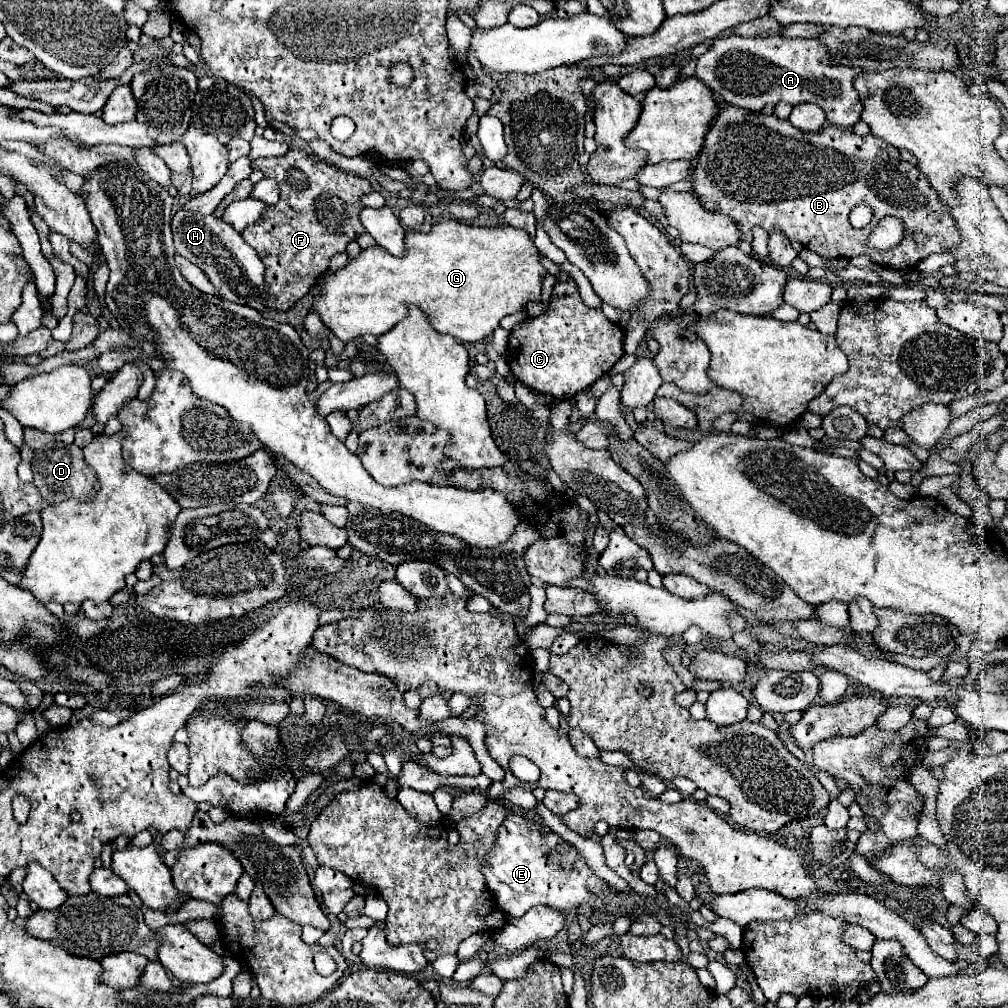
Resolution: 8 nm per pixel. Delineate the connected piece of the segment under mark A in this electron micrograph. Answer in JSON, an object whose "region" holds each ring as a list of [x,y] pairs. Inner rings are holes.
{"region":[[[722,36],[716,38],[712,48],[698,58],[696,76],[712,88],[722,100],[732,106],[760,112],[764,106],[788,102],[818,104],[830,124],[852,128],[862,114],[862,104],[854,88],[854,78],[862,68],[838,64],[828,60],[830,52],[816,38],[784,38],[784,36]]]}

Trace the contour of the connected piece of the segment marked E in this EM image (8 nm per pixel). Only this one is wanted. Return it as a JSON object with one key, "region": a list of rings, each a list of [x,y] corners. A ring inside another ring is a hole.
{"region":[[[506,816],[500,824],[496,830],[496,844],[492,846],[492,852],[488,852],[482,872],[488,888],[500,898],[496,900],[498,908],[514,918],[538,904],[552,906],[564,914],[576,910],[590,916],[592,910],[600,910],[600,906],[612,916],[622,914],[618,894],[586,866],[584,858],[572,844],[564,842],[558,834],[542,832],[522,816]]]}

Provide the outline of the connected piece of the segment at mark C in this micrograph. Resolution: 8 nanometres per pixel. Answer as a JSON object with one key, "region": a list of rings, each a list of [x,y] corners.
{"region":[[[574,280],[568,282],[556,282],[550,302],[544,310],[544,314],[524,320],[522,324],[514,326],[510,332],[508,340],[508,354],[506,362],[510,366],[510,372],[514,374],[516,380],[520,380],[524,386],[528,386],[534,392],[548,394],[556,400],[570,400],[578,392],[590,388],[600,376],[608,374],[612,364],[624,354],[624,328],[610,322],[604,314],[602,308],[590,308],[582,302],[578,286]]]}

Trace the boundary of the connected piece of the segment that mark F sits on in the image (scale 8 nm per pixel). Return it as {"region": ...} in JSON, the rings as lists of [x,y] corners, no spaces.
{"region":[[[290,148],[280,158],[258,158],[252,162],[252,168],[278,182],[280,200],[268,206],[268,216],[264,216],[260,224],[246,228],[242,238],[256,250],[266,266],[266,306],[270,310],[288,310],[308,294],[312,280],[328,270],[330,258],[336,252],[344,252],[346,244],[364,232],[358,220],[362,210],[360,196],[374,188],[366,178],[338,170],[306,154],[304,148]]]}

